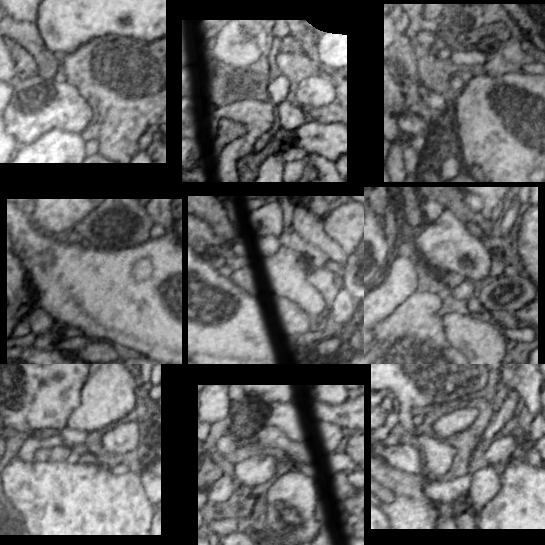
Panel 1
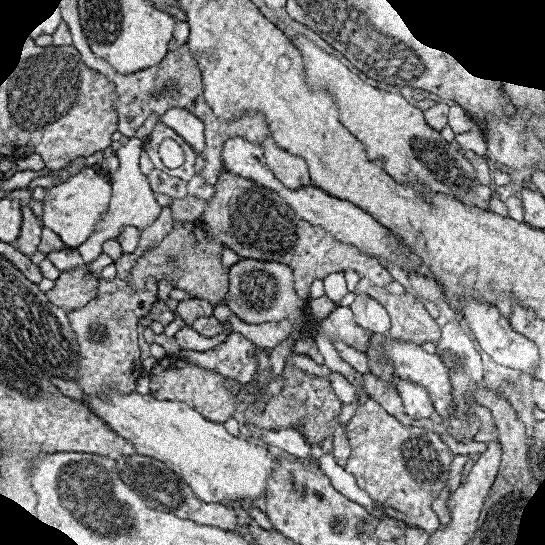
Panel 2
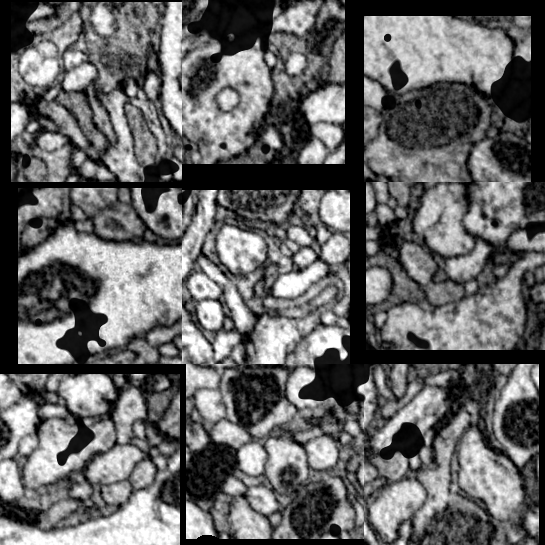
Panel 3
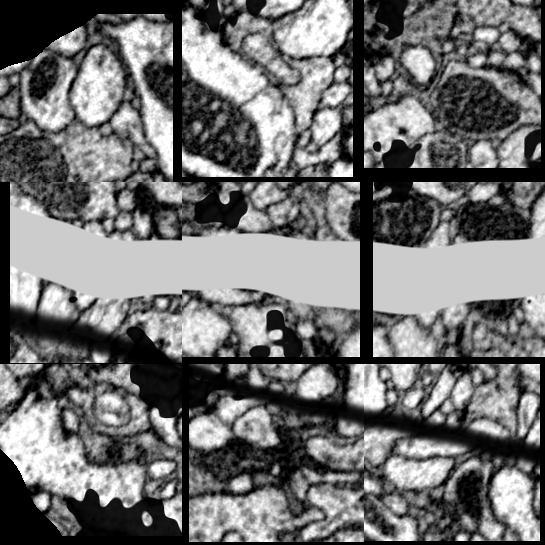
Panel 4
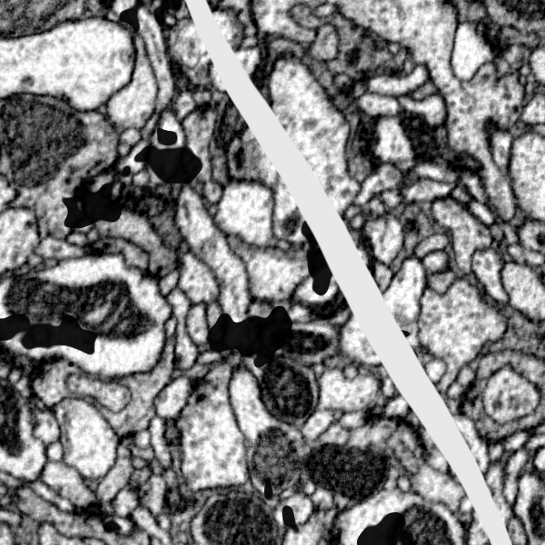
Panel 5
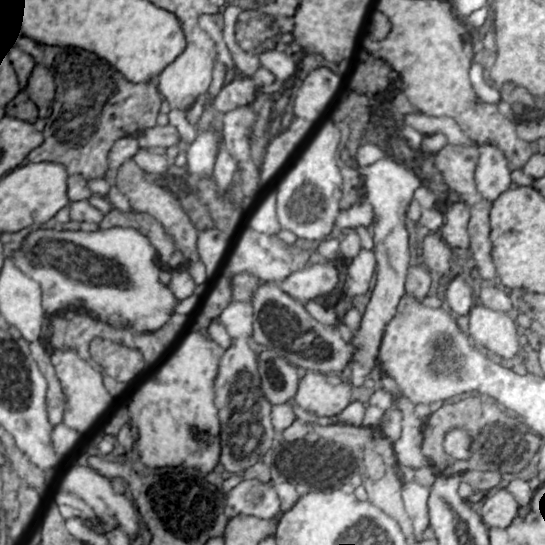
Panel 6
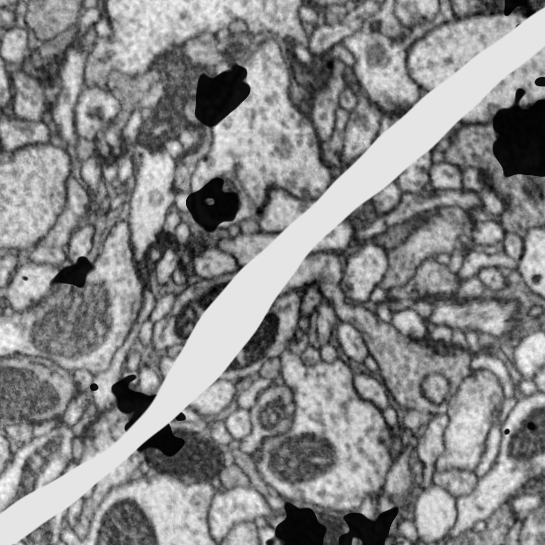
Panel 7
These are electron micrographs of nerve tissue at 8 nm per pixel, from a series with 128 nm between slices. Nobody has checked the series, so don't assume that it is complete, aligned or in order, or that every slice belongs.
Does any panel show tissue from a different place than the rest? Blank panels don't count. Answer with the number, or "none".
2

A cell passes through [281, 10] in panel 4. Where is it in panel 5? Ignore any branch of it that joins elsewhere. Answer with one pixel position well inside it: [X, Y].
[45, 427]

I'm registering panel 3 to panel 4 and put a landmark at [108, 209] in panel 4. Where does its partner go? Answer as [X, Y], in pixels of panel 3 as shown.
[380, 154]

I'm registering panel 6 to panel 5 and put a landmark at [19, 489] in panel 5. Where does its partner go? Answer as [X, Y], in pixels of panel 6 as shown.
[13, 439]

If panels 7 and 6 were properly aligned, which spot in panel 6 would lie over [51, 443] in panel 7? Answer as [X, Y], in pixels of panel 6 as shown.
[437, 487]

